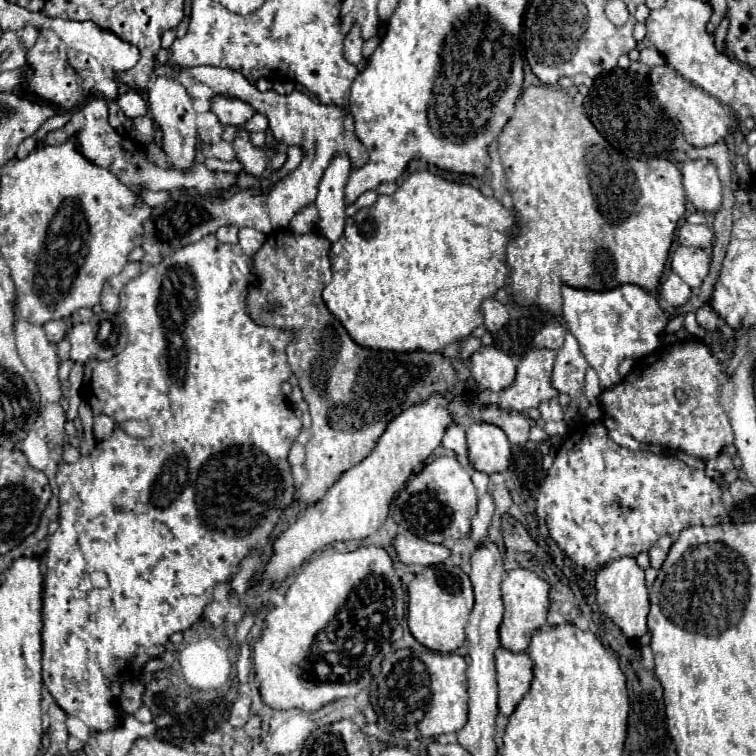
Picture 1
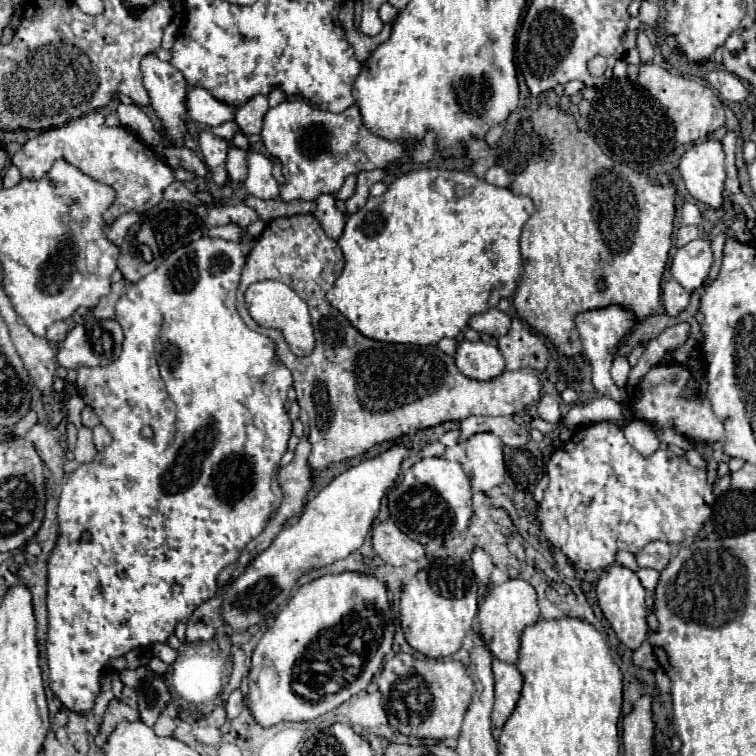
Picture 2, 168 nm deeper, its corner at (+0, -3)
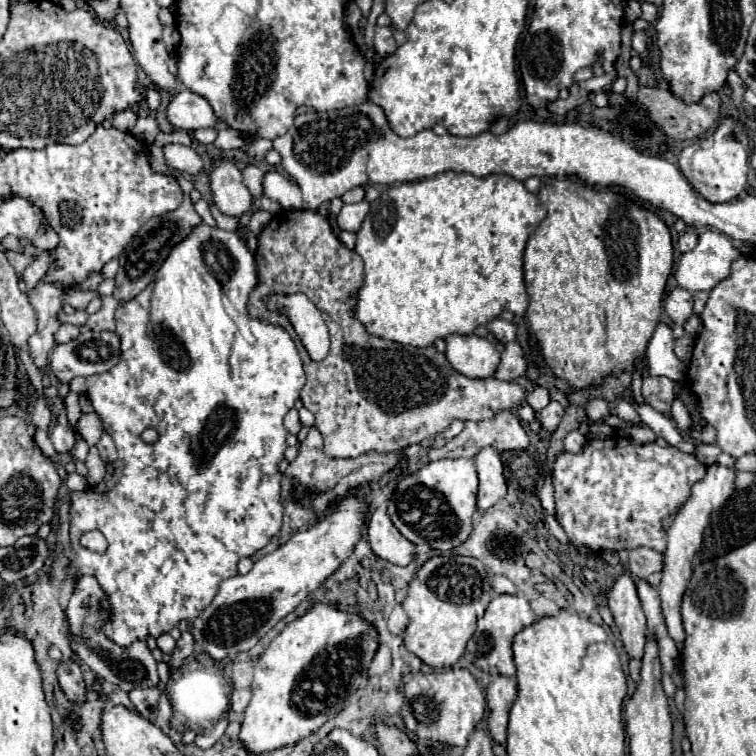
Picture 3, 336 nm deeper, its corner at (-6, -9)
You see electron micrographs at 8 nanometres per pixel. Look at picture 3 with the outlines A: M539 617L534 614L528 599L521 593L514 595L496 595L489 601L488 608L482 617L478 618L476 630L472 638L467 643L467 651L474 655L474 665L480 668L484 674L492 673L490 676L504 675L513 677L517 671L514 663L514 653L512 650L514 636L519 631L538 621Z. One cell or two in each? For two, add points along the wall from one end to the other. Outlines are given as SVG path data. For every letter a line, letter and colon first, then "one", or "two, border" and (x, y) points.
A: one

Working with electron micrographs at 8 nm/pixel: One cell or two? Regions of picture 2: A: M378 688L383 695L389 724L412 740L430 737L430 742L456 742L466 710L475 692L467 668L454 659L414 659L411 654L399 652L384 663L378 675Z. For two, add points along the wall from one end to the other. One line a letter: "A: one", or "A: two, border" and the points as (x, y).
A: one

